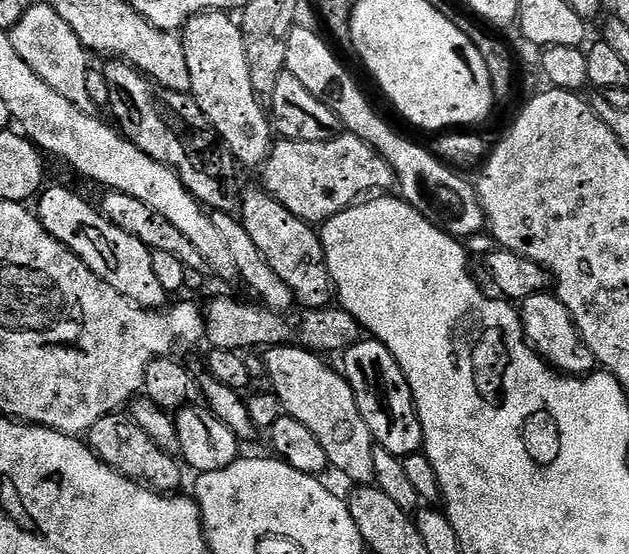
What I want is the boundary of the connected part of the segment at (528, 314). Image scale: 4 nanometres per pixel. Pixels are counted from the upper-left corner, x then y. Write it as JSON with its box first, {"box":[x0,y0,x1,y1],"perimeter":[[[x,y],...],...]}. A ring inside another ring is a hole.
{"box":[520,291,598,377],"perimeter":[[[540,291],[531,297],[520,300],[521,324],[525,330],[525,341],[553,368],[563,375],[584,377],[593,374],[598,366],[591,349],[585,347],[581,335],[573,323],[567,305],[549,291]]]}

